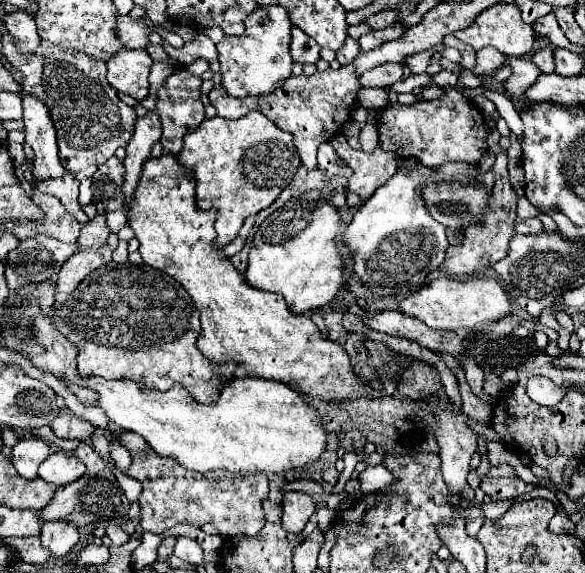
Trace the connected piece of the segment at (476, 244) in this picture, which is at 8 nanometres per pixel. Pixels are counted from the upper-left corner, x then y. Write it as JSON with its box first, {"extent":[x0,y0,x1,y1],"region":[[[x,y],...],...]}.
{"extent":[441,154,517,276],"region":[[[499,154],[491,170],[497,174],[497,184],[495,190],[489,196],[489,204],[483,216],[481,224],[473,224],[465,228],[463,240],[457,246],[449,246],[445,252],[445,260],[441,264],[441,272],[451,274],[451,276],[473,276],[481,270],[487,270],[493,262],[501,260],[507,256],[509,250],[509,240],[515,236],[513,224],[517,220],[517,194],[511,190],[509,184],[509,173],[507,169],[508,159],[505,154]]]}

